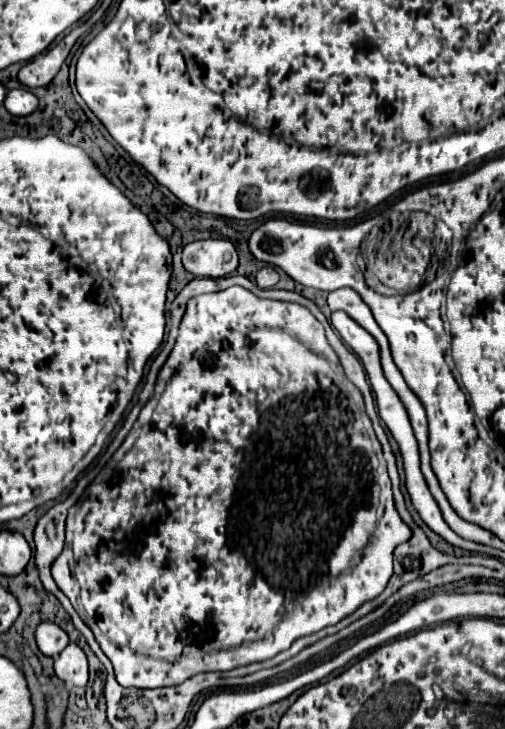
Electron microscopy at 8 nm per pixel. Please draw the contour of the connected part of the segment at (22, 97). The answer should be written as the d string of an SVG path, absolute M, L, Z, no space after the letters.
M23 88L9 90L3 106L15 116L27 116L37 110L37 98L29 90L23 90Z

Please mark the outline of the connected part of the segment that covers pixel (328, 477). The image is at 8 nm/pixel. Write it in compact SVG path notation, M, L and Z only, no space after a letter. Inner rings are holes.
M239 286L191 298L179 326L179 338L159 372L155 396L151 400L157 406L151 416L143 410L141 418L145 418L145 424L135 424L133 436L137 438L133 446L121 458L113 458L85 492L85 504L77 514L73 534L75 576L71 576L71 544L65 544L61 556L53 562L53 578L57 586L79 614L85 612L83 620L93 630L101 650L113 662L115 678L121 686L177 686L199 672L233 670L237 666L267 660L281 650L287 650L297 638L337 624L363 602L385 590L393 574L393 550L411 538L411 530L395 510L381 444L377 436L369 436L367 432L371 428L365 422L363 396L355 384L343 376L339 358L327 344L323 326L305 306L263 300ZM379 506L383 508L383 514L377 520Z

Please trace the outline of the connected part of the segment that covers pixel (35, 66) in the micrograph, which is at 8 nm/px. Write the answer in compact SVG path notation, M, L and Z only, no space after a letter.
M87 20L80 24L77 29L71 30L71 32L69 32L59 44L55 44L51 50L47 50L45 54L39 54L39 56L35 56L33 60L29 60L29 62L19 70L19 82L21 82L23 86L27 86L27 88L47 86L47 84L55 78L55 74L59 72L59 68L63 66L63 62L65 62L65 58L69 56L73 44L75 44L80 37L89 33L87 30L83 30L83 28L87 28L85 22L87 22Z

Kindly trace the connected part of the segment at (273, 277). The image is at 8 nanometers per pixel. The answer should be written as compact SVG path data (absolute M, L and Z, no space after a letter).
M265 266L257 272L257 286L259 288L275 288L279 282L279 274L275 268L271 266Z

